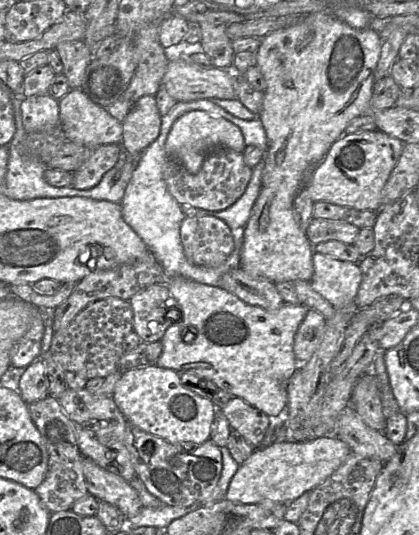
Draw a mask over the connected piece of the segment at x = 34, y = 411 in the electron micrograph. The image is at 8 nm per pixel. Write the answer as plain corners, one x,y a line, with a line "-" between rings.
51,396
28,404
28,409
49,455
45,479
34,490
50,513
71,510
77,500
88,494
83,472
84,456
77,444
74,426
58,399

